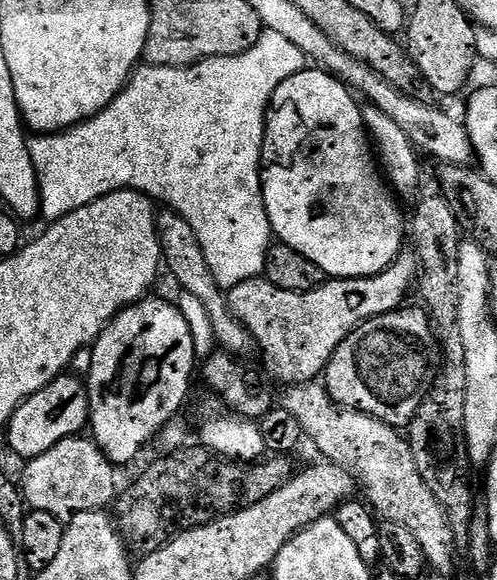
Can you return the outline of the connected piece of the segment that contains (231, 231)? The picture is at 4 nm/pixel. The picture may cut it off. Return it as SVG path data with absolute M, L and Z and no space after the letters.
M266 30L257 39L249 51L232 57L206 57L203 61L197 61L194 65L184 65L180 68L161 67L160 65L144 64L136 68L131 74L127 86L105 107L96 117L90 117L88 121L82 121L71 129L64 129L61 133L44 133L35 135L27 142L33 167L37 171L37 183L39 184L39 212L44 222L59 221L65 215L93 203L110 193L116 193L118 189L135 189L138 193L145 193L156 202L164 201L164 206L170 207L174 212L180 213L193 227L197 234L197 243L201 243L201 251L205 251L205 263L209 263L209 271L213 273L213 279L226 291L237 283L248 281L262 274L267 258L267 250L273 244L273 234L269 215L265 211L263 202L263 178L261 176L261 162L263 160L263 126L267 123L267 106L271 103L271 97L293 75L297 75L302 69L308 68L309 62L303 56L303 52L285 35L277 35L277 31Z

